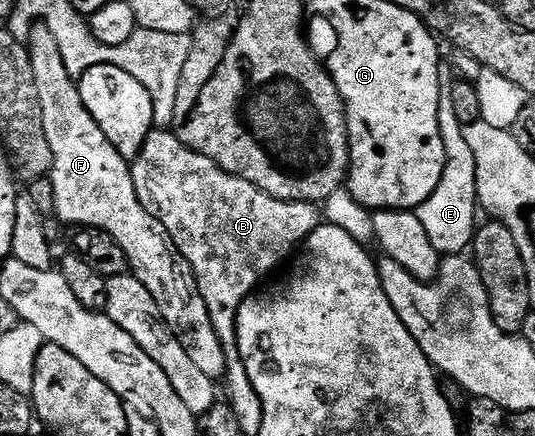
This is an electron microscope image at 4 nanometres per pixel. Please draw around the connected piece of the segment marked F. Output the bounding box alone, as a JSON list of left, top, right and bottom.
[27,25,225,381]

